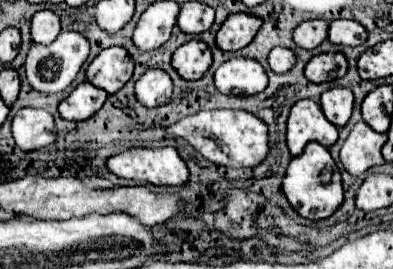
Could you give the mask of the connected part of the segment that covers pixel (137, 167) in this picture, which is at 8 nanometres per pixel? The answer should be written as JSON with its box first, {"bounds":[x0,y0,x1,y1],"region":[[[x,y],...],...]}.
{"bounds":[108,148,190,186],"region":[[[130,148],[122,154],[108,158],[108,168],[120,178],[128,180],[144,180],[154,186],[184,186],[190,180],[190,172],[186,162],[178,156],[174,148]]]}

